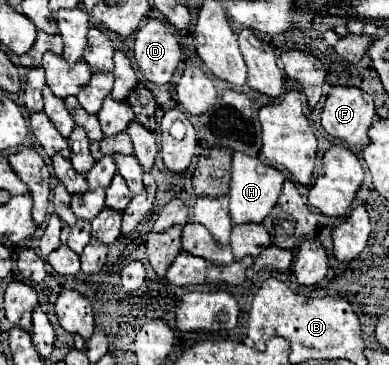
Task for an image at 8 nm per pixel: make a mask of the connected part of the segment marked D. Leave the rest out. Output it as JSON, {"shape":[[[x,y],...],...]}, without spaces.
{"shape":[[[147,20],[135,32],[135,64],[153,84],[169,84],[181,60],[177,34],[167,22]]]}

